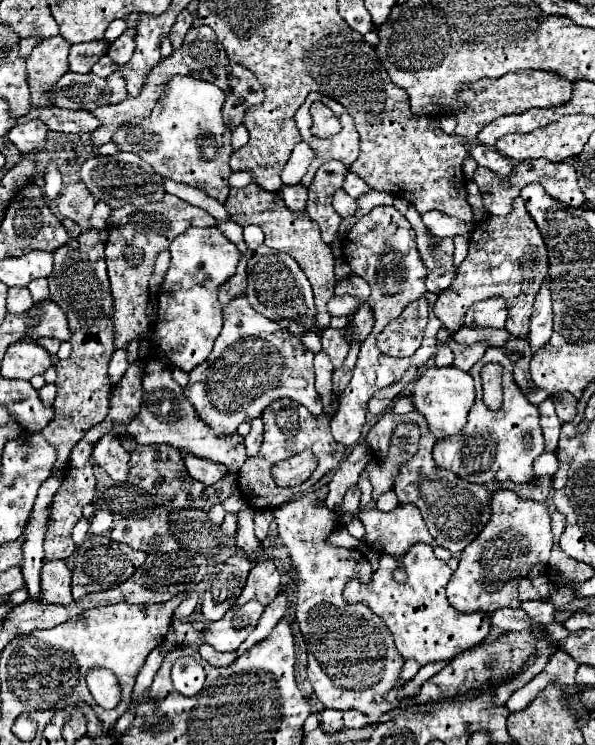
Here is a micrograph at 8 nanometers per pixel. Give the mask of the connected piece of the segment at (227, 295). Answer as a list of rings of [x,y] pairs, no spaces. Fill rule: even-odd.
[[[240,256],[238,270],[236,270],[236,274],[232,276],[232,280],[226,280],[226,282],[220,286],[218,300],[220,300],[220,304],[228,304],[230,298],[234,298],[234,296],[238,296],[238,294],[244,294],[244,292],[246,292],[246,258]]]

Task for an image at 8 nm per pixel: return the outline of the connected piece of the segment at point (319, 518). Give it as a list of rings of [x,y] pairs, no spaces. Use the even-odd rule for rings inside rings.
[[[324,484],[316,492],[302,494],[274,510],[278,536],[288,548],[298,576],[296,620],[308,648],[308,680],[326,708],[360,710],[374,720],[390,710],[390,706],[376,704],[374,696],[384,696],[388,690],[402,686],[398,672],[404,660],[396,652],[388,626],[370,608],[352,606],[342,598],[344,584],[352,578],[368,582],[372,568],[364,552],[326,544],[326,536],[340,526],[340,514],[320,506],[326,494],[328,486]]]

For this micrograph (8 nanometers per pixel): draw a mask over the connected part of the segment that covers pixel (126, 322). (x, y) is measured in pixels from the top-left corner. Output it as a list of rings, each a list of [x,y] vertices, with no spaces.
[[[166,194],[160,202],[140,206],[122,206],[112,210],[108,218],[108,242],[106,242],[106,264],[108,278],[114,296],[114,344],[116,348],[124,348],[128,342],[138,338],[142,332],[150,328],[146,306],[148,306],[148,280],[154,270],[156,256],[170,246],[170,242],[186,232],[192,226],[216,226],[218,222],[204,210]]]

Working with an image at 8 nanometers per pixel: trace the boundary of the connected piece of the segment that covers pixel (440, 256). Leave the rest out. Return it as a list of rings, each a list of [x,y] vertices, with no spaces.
[[[396,198],[393,206],[405,216],[416,232],[418,250],[428,268],[426,288],[428,290],[448,288],[452,284],[450,280],[456,276],[456,268],[452,264],[452,252],[454,252],[452,238],[434,238],[432,242],[432,238],[428,236],[428,228],[423,224],[421,215],[414,206],[401,198]]]

